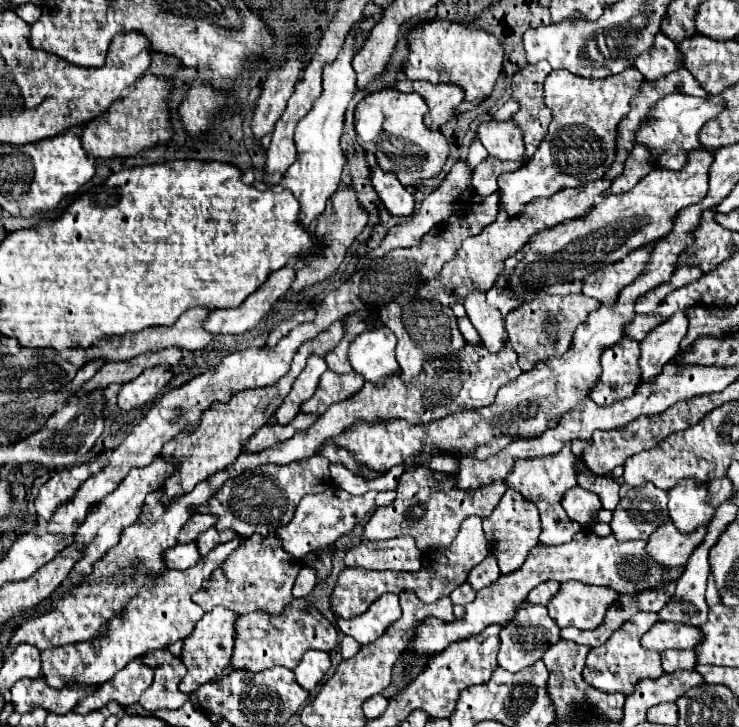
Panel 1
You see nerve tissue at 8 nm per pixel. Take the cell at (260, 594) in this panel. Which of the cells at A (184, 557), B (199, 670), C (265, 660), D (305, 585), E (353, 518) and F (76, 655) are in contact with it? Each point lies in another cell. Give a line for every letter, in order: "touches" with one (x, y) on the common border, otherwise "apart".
A: apart
B: touches (226, 608)
C: touches (267, 611)
D: touches (294, 582)
E: touches (284, 549)
F: touches (228, 555)

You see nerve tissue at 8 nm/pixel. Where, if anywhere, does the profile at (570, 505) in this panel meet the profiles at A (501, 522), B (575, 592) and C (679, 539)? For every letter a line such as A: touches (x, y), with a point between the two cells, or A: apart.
A: apart
B: apart
C: apart

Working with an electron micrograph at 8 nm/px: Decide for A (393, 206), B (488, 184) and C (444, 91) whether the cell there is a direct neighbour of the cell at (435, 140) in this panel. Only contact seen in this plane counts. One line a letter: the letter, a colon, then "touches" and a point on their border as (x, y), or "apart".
A: touches (396, 178)
B: apart
C: touches (426, 104)

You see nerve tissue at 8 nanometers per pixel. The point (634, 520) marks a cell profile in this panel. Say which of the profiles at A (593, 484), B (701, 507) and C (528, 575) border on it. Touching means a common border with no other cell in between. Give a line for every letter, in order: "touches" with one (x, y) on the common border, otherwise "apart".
A: touches (618, 502)
B: touches (668, 507)
C: touches (627, 540)

